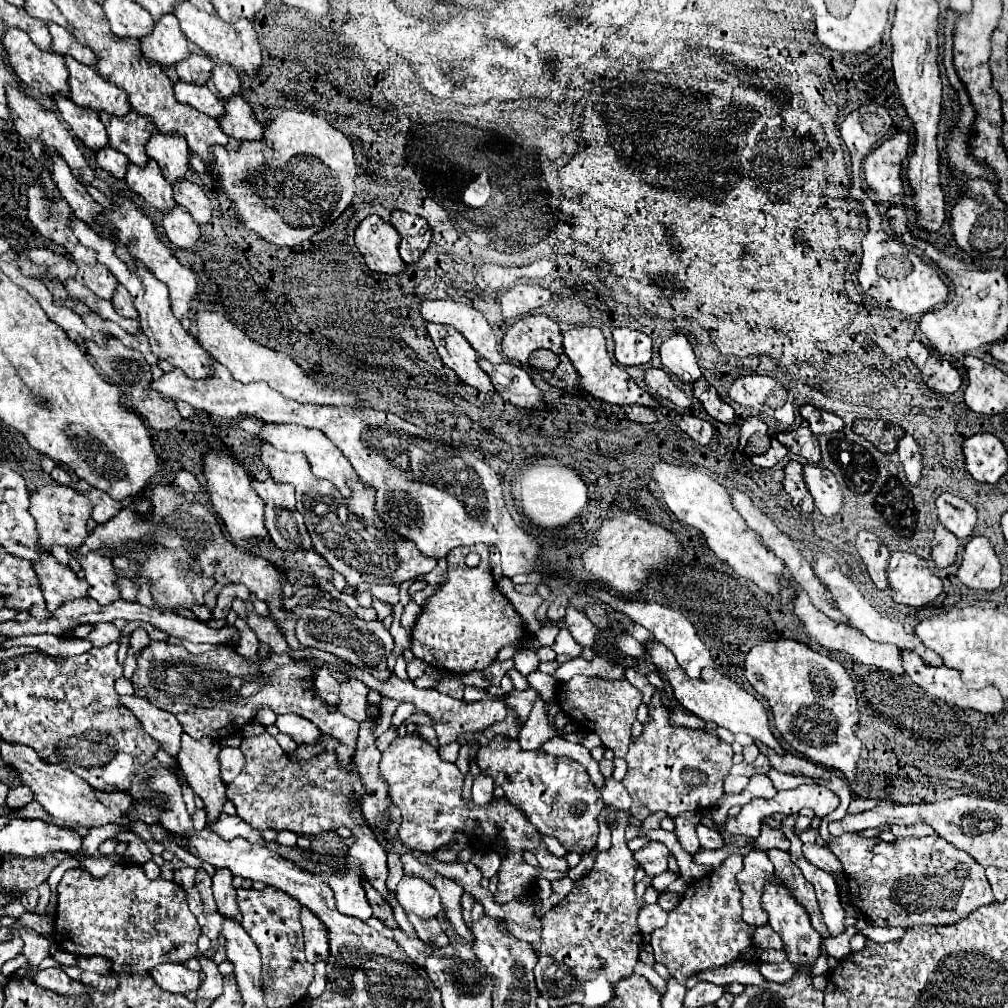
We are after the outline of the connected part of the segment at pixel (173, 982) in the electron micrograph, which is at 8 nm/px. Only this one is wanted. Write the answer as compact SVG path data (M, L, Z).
M159 964L149 974L167 992L185 994L199 988L199 974L185 968L183 964Z

